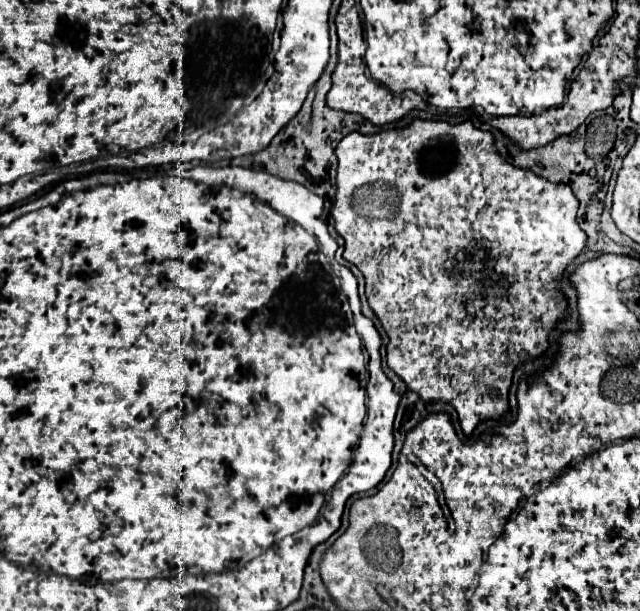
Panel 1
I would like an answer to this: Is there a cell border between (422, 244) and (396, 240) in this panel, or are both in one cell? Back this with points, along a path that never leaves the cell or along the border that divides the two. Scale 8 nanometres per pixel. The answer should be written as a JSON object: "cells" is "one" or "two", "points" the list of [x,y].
{"cells":"one","points":[[409,241]]}

